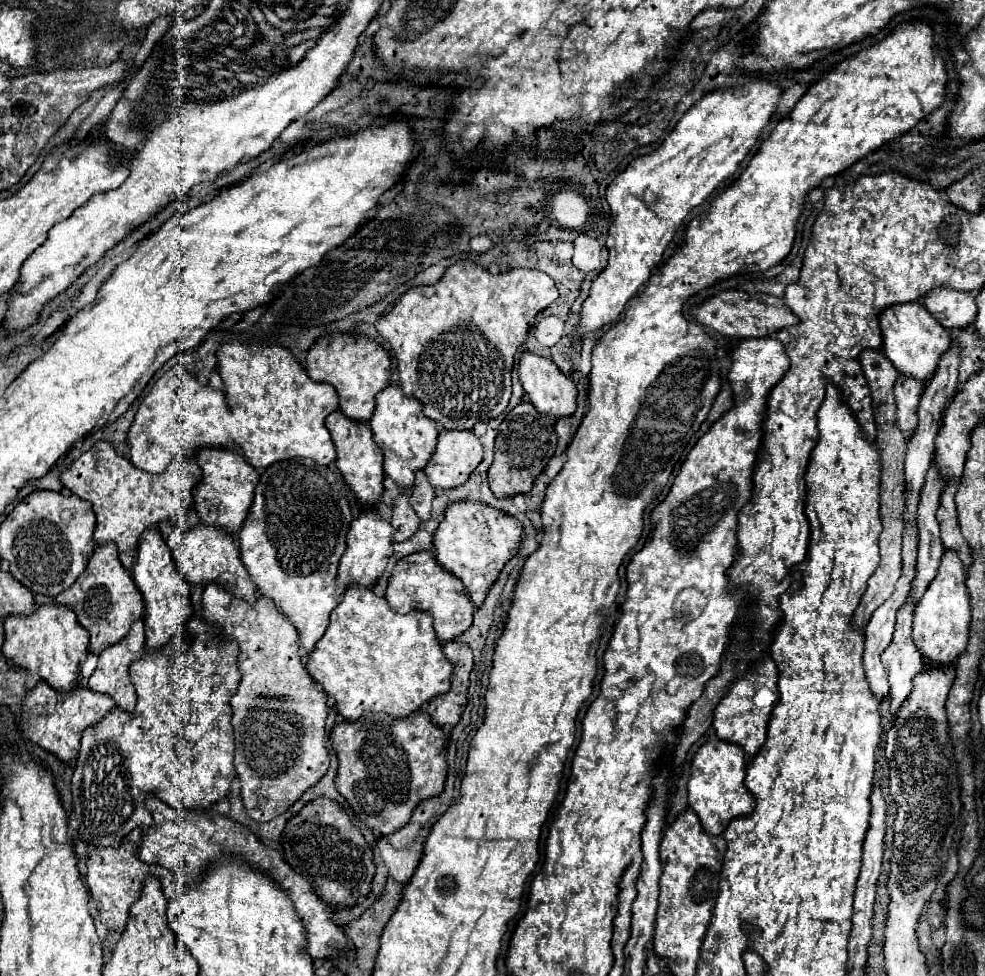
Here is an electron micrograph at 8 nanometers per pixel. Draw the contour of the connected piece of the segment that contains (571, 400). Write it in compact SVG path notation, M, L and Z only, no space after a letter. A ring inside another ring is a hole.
M523 352L519 358L519 380L523 382L529 402L533 402L539 412L553 414L557 418L575 412L575 382L549 358L535 352Z

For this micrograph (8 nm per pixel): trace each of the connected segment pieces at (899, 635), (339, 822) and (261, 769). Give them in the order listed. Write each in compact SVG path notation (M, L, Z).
M913 596L905 600L901 610L897 610L897 624L891 644L881 654L881 662L885 666L889 684L891 684L891 714L895 716L899 704L911 692L911 680L915 674L925 670L925 662L921 652L917 650L911 632L913 632Z
M317 798L305 804L299 814L285 824L281 834L281 852L289 866L309 878L319 898L331 906L353 906L359 898L369 894L369 884L375 874L373 852L339 802Z
M205 586L203 592L203 618L217 624L221 632L239 642L239 672L241 684L231 696L233 730L235 730L235 770L241 780L241 798L249 816L257 822L267 822L283 814L301 794L319 782L329 766L329 754L325 748L325 718L327 696L319 684L311 680L301 660L301 646L297 628L277 610L277 604L265 596L257 596L257 602L245 602L235 594L229 594L223 586Z

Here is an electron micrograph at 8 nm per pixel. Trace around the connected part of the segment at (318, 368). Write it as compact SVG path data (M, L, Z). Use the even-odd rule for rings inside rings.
M331 334L321 336L307 352L305 368L307 374L317 382L327 382L335 386L339 394L339 408L353 420L367 422L375 410L375 394L389 386L389 352L379 346L373 338L367 336L349 336L349 334Z

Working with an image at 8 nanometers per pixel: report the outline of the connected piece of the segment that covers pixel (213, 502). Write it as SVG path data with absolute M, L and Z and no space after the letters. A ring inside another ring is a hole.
M201 448L197 450L197 464L203 470L203 480L193 490L195 510L205 524L221 526L227 532L237 532L243 524L249 506L253 502L253 492L259 482L259 472L243 456L227 448Z

